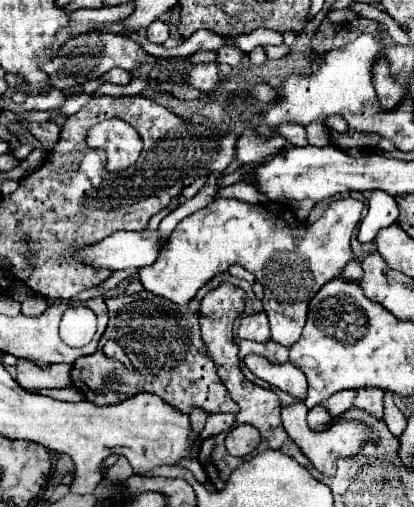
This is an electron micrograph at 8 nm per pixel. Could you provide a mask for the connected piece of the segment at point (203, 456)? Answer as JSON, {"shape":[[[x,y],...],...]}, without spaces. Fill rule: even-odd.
{"shape":[[[220,432],[218,436],[210,436],[202,440],[198,460],[204,466],[210,482],[216,486],[216,490],[222,490],[230,474],[243,463],[243,458],[234,458],[228,454],[225,447],[226,432]]]}

